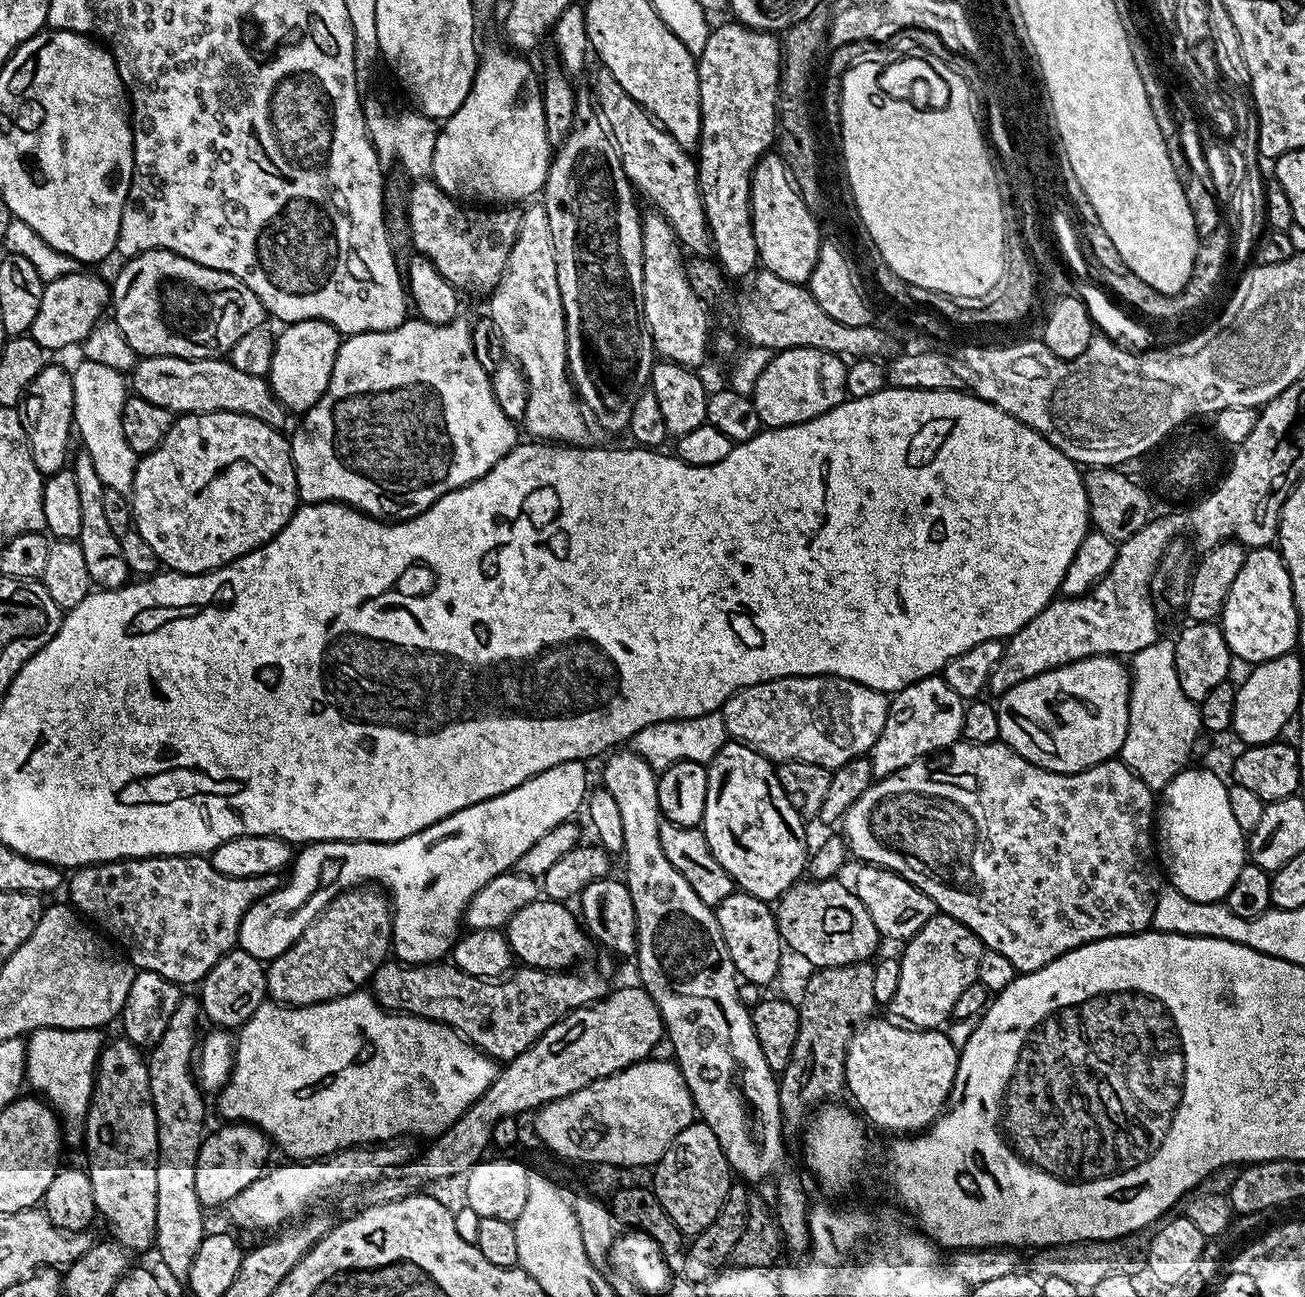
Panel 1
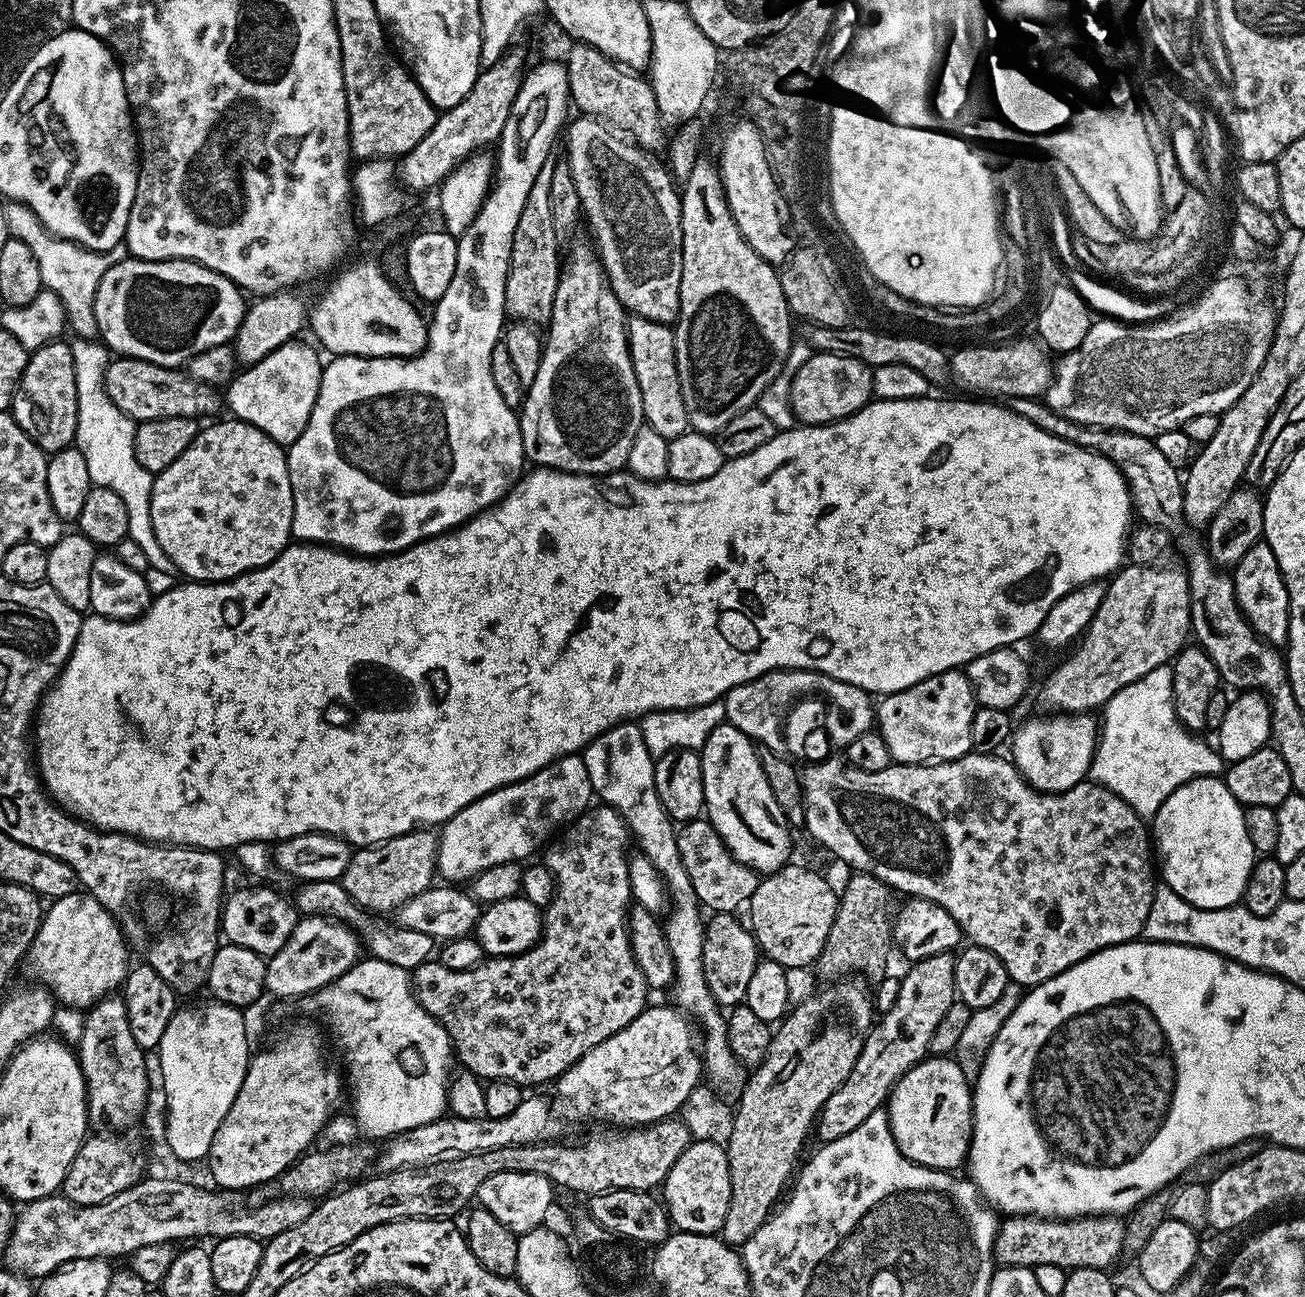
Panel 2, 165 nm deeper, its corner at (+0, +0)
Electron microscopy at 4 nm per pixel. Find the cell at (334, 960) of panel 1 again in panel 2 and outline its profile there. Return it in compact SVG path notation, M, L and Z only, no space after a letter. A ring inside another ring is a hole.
M413 830L383 840L381 844L360 846L353 851L342 877L344 893L356 901L361 909L403 906L414 894L433 887L432 875L437 875L436 851L440 845L439 835L432 830Z

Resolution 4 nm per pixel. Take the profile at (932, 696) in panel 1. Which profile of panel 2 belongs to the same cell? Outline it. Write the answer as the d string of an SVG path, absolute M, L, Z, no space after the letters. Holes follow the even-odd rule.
M964 670L934 674L906 690L889 692L879 701L874 712L874 724L886 742L893 761L897 764L935 764L942 760L957 760L972 751L970 726L977 710L976 695Z

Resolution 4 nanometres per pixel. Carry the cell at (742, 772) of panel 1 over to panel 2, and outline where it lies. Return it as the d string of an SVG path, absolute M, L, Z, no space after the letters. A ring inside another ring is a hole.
M733 724L717 726L699 749L704 783L706 819L712 823L722 842L757 874L771 874L789 863L792 836L782 806L766 782L760 753L754 741Z

